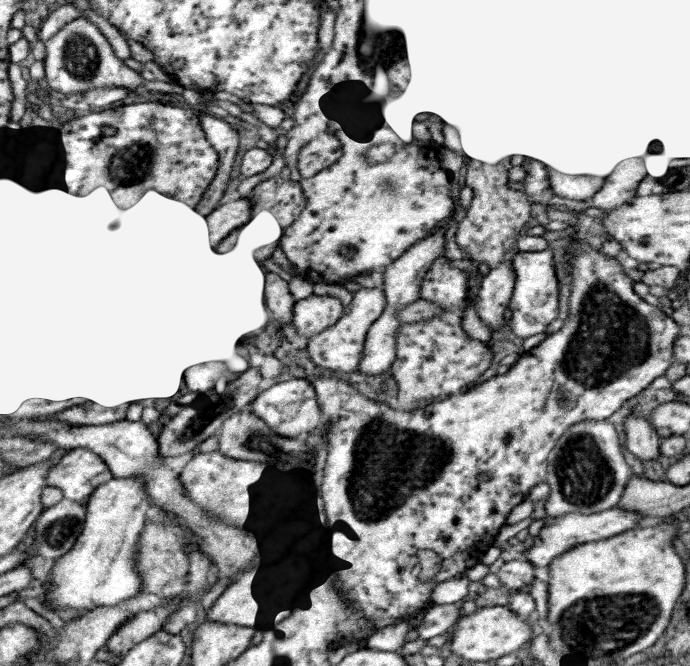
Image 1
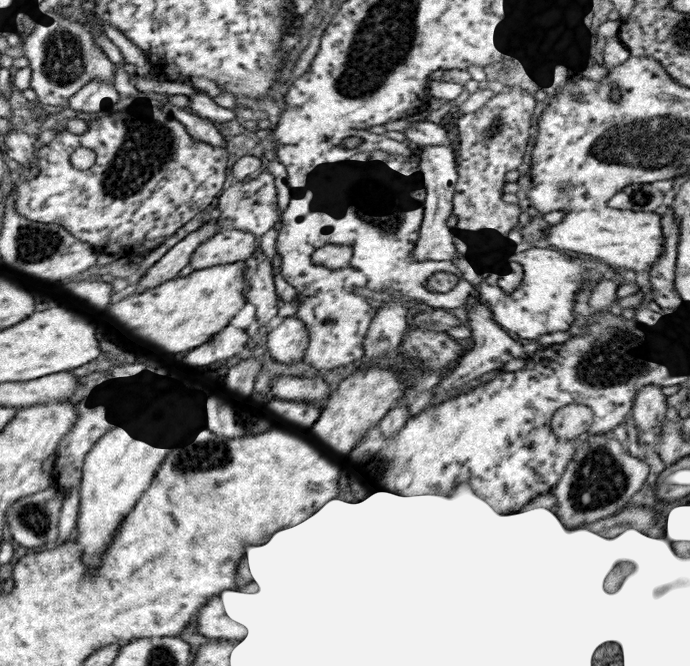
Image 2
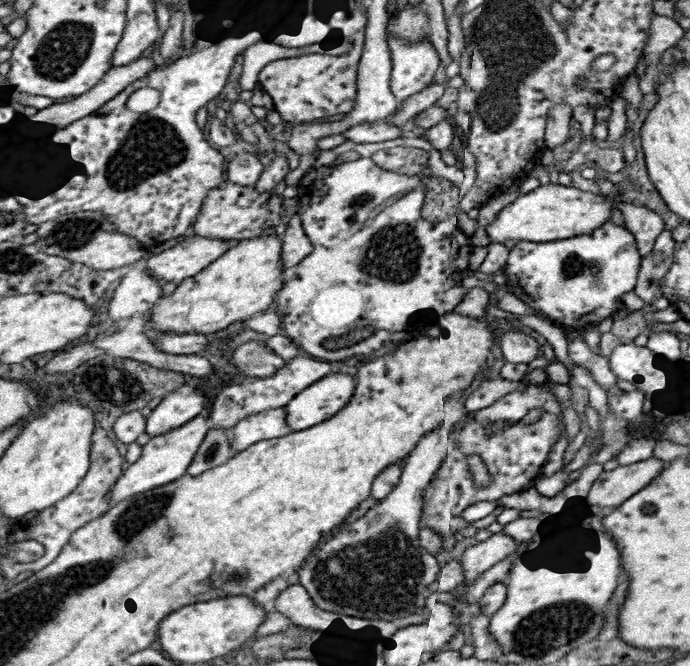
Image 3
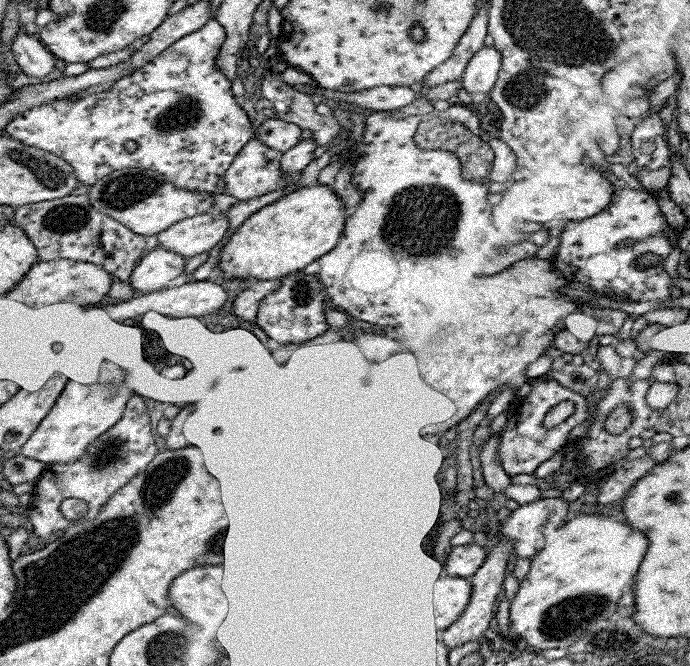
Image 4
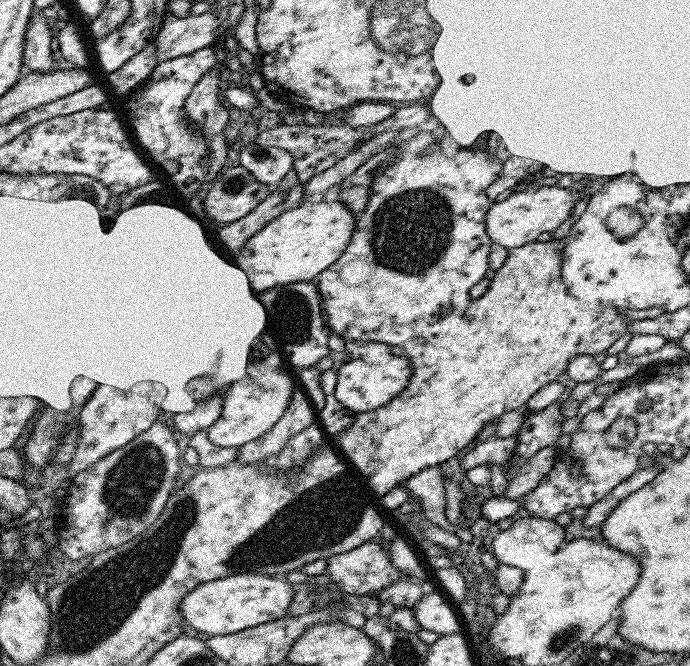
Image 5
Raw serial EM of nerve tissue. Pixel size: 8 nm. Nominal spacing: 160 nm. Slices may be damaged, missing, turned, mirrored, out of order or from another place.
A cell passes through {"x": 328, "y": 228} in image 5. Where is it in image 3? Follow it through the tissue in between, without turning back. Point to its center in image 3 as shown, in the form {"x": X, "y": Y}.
{"x": 242, "y": 280}

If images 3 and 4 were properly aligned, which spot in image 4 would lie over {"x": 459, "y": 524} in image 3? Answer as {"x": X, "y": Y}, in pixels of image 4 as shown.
{"x": 497, "y": 502}

